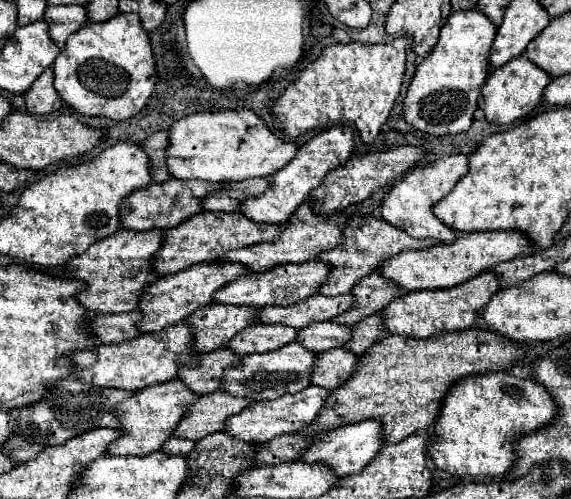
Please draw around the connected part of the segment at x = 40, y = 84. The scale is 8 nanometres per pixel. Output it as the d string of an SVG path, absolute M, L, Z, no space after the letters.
M47 68L33 84L31 88L23 94L25 98L25 106L31 114L51 114L57 112L63 102L59 98L59 94L55 94L53 88L53 70Z

